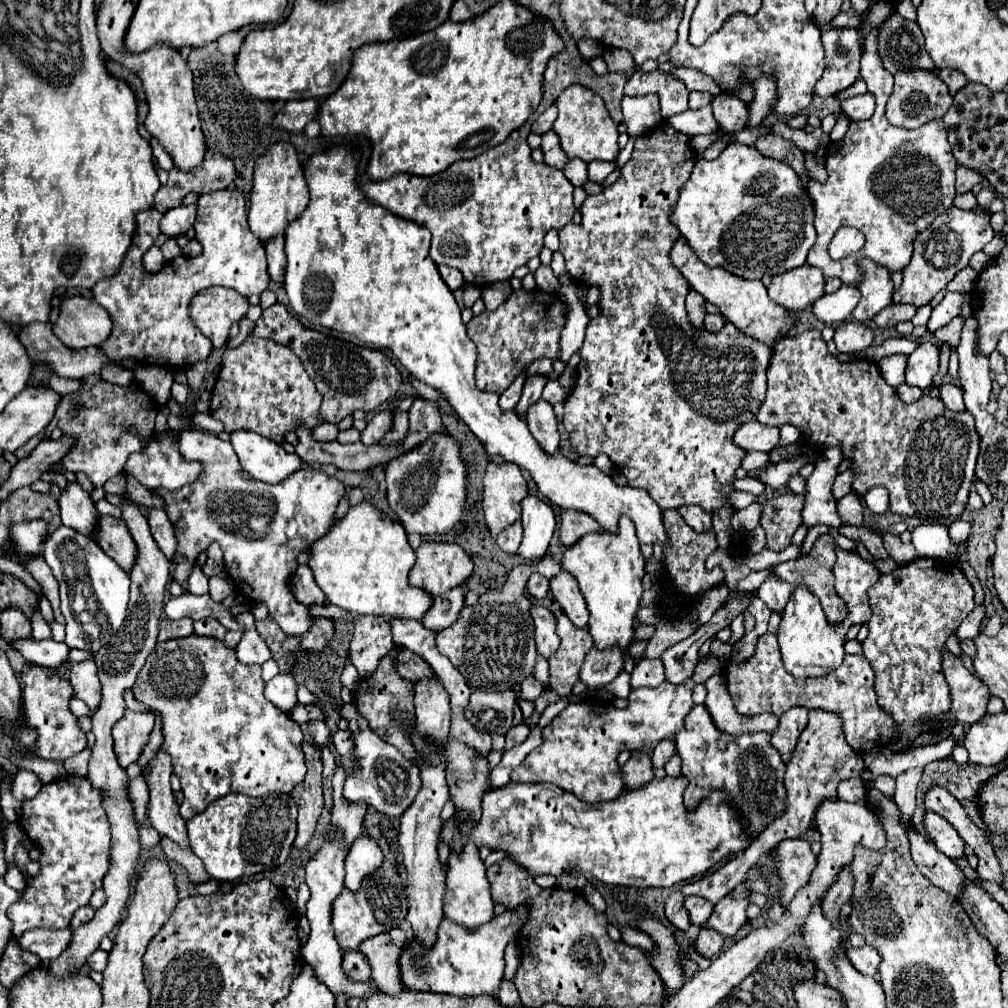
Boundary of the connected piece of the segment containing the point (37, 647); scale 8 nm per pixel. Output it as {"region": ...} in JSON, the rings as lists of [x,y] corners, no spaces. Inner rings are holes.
{"region":[[[33,639],[13,641],[13,649],[17,649],[25,661],[41,665],[41,667],[61,667],[61,661],[69,657],[69,647],[65,643],[57,643],[53,639]]]}

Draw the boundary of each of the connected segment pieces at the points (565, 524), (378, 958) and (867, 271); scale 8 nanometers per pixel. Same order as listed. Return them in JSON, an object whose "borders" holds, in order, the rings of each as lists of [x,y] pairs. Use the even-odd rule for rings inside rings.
{"borders":[[[[573,509],[559,513],[559,541],[561,541],[561,545],[571,547],[585,533],[591,533],[591,531],[603,531],[603,529],[585,513],[579,513]]],[[[391,929],[383,932],[359,945],[363,955],[371,965],[371,979],[377,989],[383,993],[401,993],[403,983],[399,975],[399,953],[407,941],[407,935],[401,929]]],[[[857,259],[859,269],[863,269],[863,281],[857,287],[861,291],[861,301],[853,309],[853,317],[861,323],[873,319],[881,309],[893,305],[893,281],[887,269],[875,265],[867,259]]]]}

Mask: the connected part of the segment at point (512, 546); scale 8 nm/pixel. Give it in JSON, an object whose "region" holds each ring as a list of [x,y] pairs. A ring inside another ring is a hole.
{"region":[[[515,521],[513,525],[507,525],[507,529],[503,529],[503,533],[499,533],[497,545],[499,545],[505,553],[517,553],[519,543],[521,543],[521,537],[523,537],[521,521]]]}

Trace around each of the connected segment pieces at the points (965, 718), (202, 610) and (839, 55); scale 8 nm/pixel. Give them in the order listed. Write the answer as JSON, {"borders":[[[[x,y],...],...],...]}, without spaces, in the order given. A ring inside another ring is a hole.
{"borders":[[[[953,653],[943,655],[943,669],[945,679],[951,687],[951,711],[945,713],[941,727],[945,731],[955,717],[955,723],[963,723],[963,727],[967,729],[967,725],[973,725],[975,721],[979,721],[979,717],[985,715],[985,707],[991,697],[989,689],[987,685],[983,685],[983,681],[973,677],[965,669],[963,661]]],[[[181,595],[181,597],[171,597],[169,603],[165,605],[165,615],[169,619],[183,619],[183,617],[191,617],[191,619],[205,619],[205,617],[215,617],[223,623],[223,627],[227,631],[245,631],[245,625],[241,625],[235,617],[231,617],[231,613],[221,605],[215,603],[209,595]]],[[[825,29],[821,33],[825,49],[825,73],[815,85],[815,95],[831,97],[851,87],[859,79],[861,41],[857,29]]]]}

